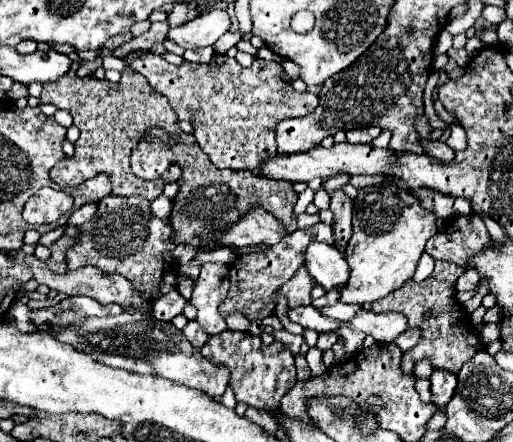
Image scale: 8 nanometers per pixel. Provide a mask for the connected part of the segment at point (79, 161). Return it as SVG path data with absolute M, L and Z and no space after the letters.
M125 69L121 81L115 85L105 79L97 81L93 77L69 77L69 75L55 83L43 85L41 103L51 103L57 109L67 109L73 117L75 127L81 129L81 137L75 143L75 155L63 159L51 169L49 173L51 181L57 183L59 187L77 187L87 179L105 173L113 183L115 195L137 193L149 201L159 197L167 183L175 183L181 177L181 169L177 163L173 163L155 181L135 177L129 165L129 157L135 143L139 143L151 127L159 127L159 113L173 113L167 97L163 95L151 97L151 93L153 87L147 83L147 79L131 69Z

